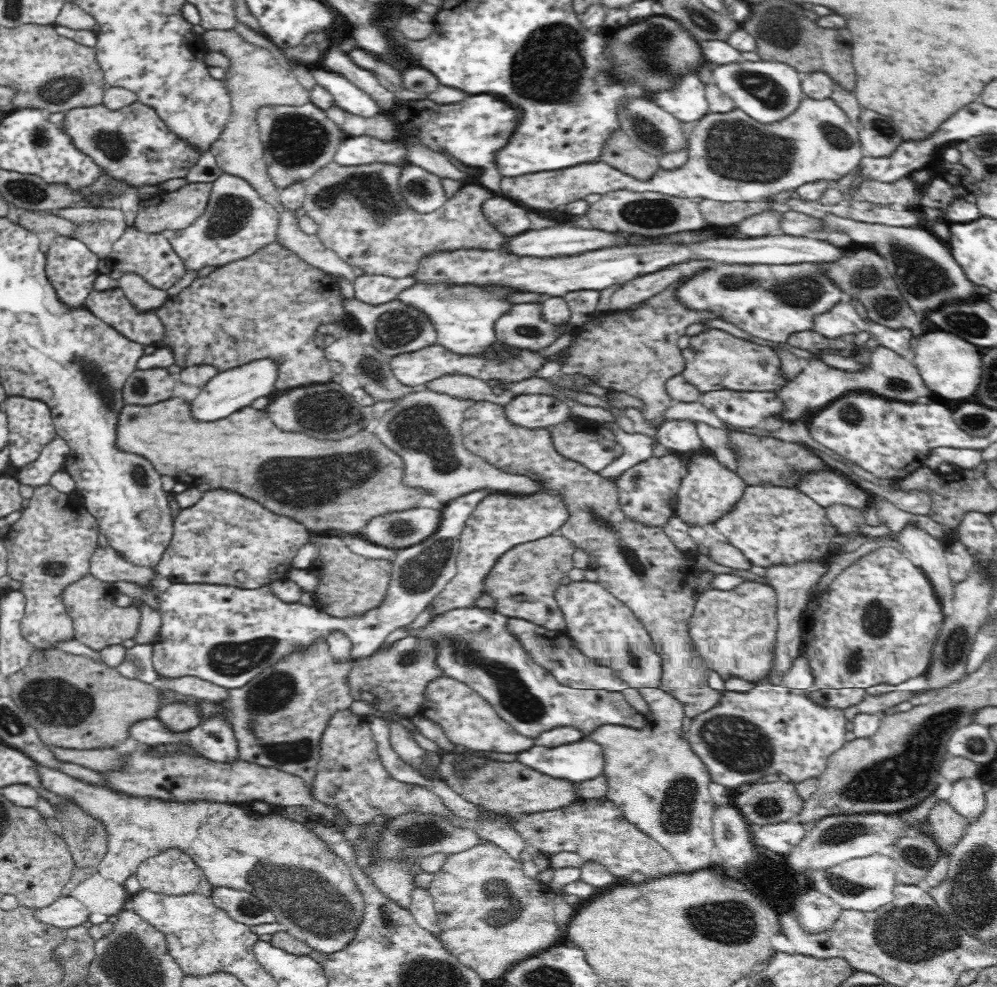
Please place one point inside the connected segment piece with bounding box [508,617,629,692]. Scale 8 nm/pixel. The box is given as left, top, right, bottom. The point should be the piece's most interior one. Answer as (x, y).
(554, 650)

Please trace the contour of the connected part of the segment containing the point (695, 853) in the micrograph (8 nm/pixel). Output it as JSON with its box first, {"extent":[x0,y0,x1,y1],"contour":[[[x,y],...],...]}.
{"extent":[589,687,720,872],"contour":[[[660,687],[641,688],[638,691],[646,702],[651,704],[651,714],[644,728],[609,724],[602,725],[589,734],[590,740],[606,748],[602,775],[606,777],[608,790],[604,798],[618,805],[628,822],[668,851],[681,872],[708,869],[718,863],[720,858],[713,838],[714,798],[708,790],[708,786],[712,786],[713,783],[702,759],[690,748],[688,740],[682,738],[682,718],[685,717],[683,704]]]}

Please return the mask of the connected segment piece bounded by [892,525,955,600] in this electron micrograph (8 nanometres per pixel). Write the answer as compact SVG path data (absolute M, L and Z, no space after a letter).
M908 525L899 533L892 534L908 552L908 558L925 573L939 600L953 596L951 575L948 569L948 554L936 536L924 532L916 525Z

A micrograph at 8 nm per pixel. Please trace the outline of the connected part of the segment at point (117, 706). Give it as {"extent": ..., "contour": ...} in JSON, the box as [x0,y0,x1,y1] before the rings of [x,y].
{"extent":[10,647,162,750],"contour":[[[56,647],[50,649],[35,649],[29,656],[28,665],[16,672],[10,679],[10,697],[22,698],[20,694],[36,680],[46,678],[68,678],[70,684],[78,682],[76,688],[88,692],[94,698],[94,710],[84,718],[78,726],[72,726],[70,732],[60,732],[60,726],[48,724],[31,724],[36,728],[40,738],[48,747],[65,749],[89,750],[96,748],[116,747],[129,737],[129,729],[138,720],[154,718],[162,704],[162,696],[158,693],[158,685],[148,684],[141,680],[129,679],[106,663],[96,663],[91,658],[64,652]]]}

